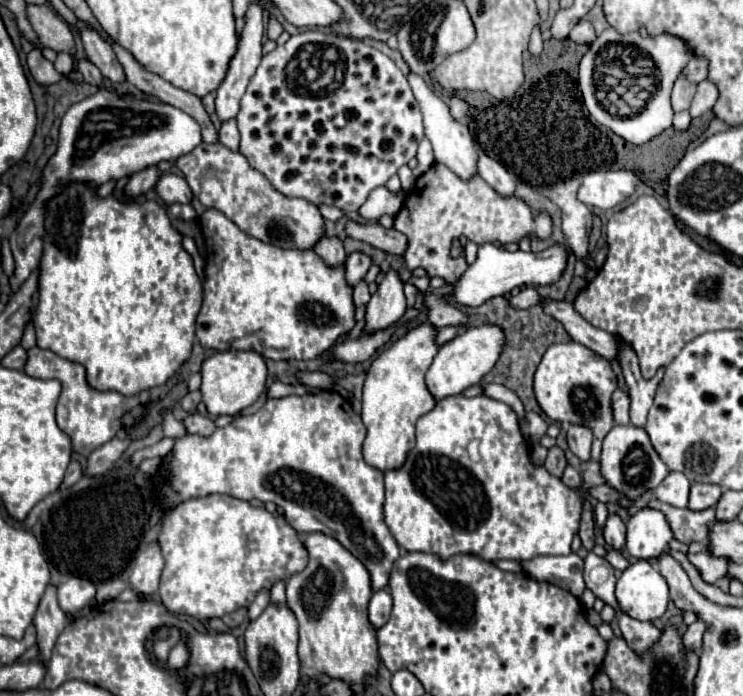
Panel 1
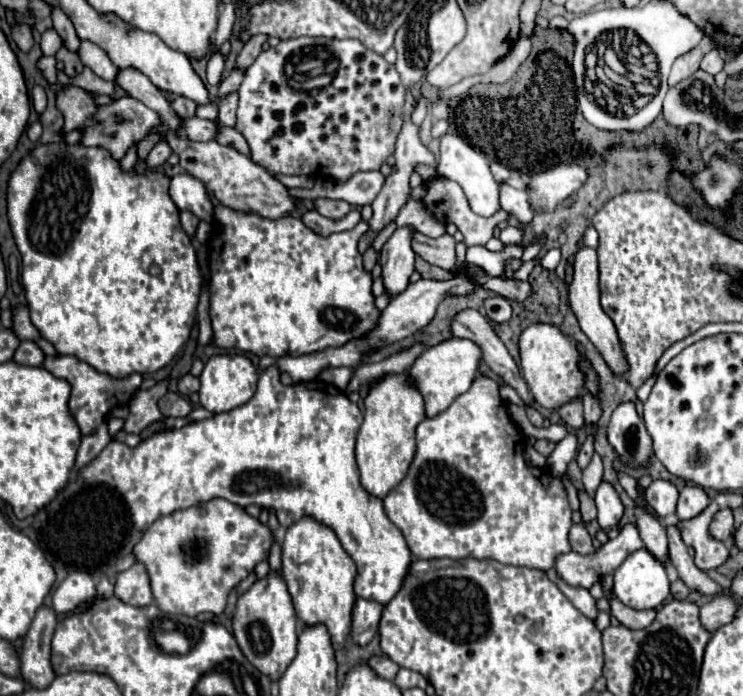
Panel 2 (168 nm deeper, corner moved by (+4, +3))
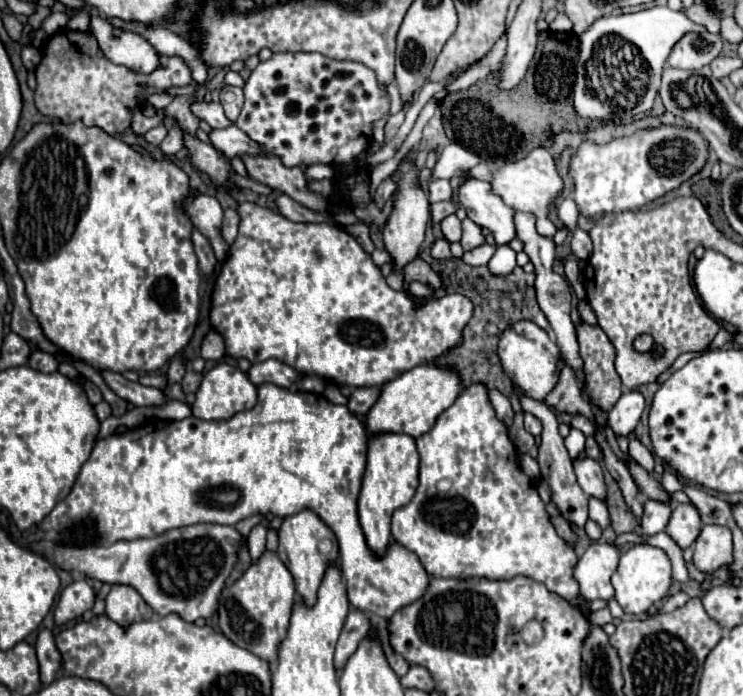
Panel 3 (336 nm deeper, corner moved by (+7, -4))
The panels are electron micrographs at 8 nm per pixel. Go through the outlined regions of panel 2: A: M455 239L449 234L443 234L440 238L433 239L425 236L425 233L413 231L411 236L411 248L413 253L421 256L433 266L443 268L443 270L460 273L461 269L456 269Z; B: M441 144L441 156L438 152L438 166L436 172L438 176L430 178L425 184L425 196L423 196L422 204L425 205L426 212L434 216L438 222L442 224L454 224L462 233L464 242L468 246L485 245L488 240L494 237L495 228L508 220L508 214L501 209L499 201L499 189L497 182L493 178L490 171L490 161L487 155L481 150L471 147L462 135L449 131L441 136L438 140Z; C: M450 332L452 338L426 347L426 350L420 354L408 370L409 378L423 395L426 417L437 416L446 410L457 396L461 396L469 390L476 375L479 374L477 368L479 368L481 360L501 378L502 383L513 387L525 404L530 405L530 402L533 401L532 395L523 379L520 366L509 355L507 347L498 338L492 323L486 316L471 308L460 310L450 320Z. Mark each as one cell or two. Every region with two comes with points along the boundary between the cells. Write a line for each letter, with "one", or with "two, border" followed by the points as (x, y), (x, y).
A: one
B: two, border (438, 175), (452, 179), (462, 189), (469, 206), (479, 215), (488, 216), (500, 209)
C: two, border (452, 337), (472, 339), (480, 348), (482, 359)

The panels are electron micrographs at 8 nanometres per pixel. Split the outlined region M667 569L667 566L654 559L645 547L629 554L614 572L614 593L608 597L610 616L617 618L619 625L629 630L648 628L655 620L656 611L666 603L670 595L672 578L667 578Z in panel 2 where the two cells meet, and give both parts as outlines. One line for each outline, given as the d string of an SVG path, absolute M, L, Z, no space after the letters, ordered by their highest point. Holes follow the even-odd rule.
M641 548L621 563L621 566L614 572L613 592L625 606L635 610L660 609L666 603L670 593L670 583L672 578L667 578L667 566L654 559L647 549Z
M614 593L608 597L610 608L610 616L614 616L619 621L619 625L629 628L629 630L637 631L648 628L656 617L656 609L635 610L625 606Z

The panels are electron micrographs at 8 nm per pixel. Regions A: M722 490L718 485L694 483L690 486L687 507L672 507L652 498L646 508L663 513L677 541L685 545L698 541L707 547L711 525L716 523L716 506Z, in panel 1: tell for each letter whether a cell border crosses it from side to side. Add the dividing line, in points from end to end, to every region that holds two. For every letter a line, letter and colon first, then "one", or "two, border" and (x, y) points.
A: two, border (686, 507), (692, 510), (702, 510), (709, 507), (715, 508)

